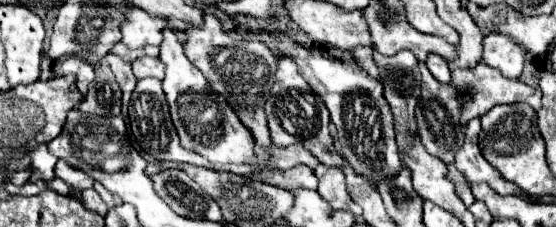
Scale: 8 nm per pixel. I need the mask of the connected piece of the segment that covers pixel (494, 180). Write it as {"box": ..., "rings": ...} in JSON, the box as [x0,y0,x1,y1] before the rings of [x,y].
{"box":[456,118,528,198],"rings":[[[474,118],[466,124],[466,140],[464,146],[456,152],[456,168],[472,182],[486,182],[490,188],[502,196],[522,196],[528,198],[516,184],[506,182],[480,154],[478,148],[478,132],[480,132],[480,120]]]}

